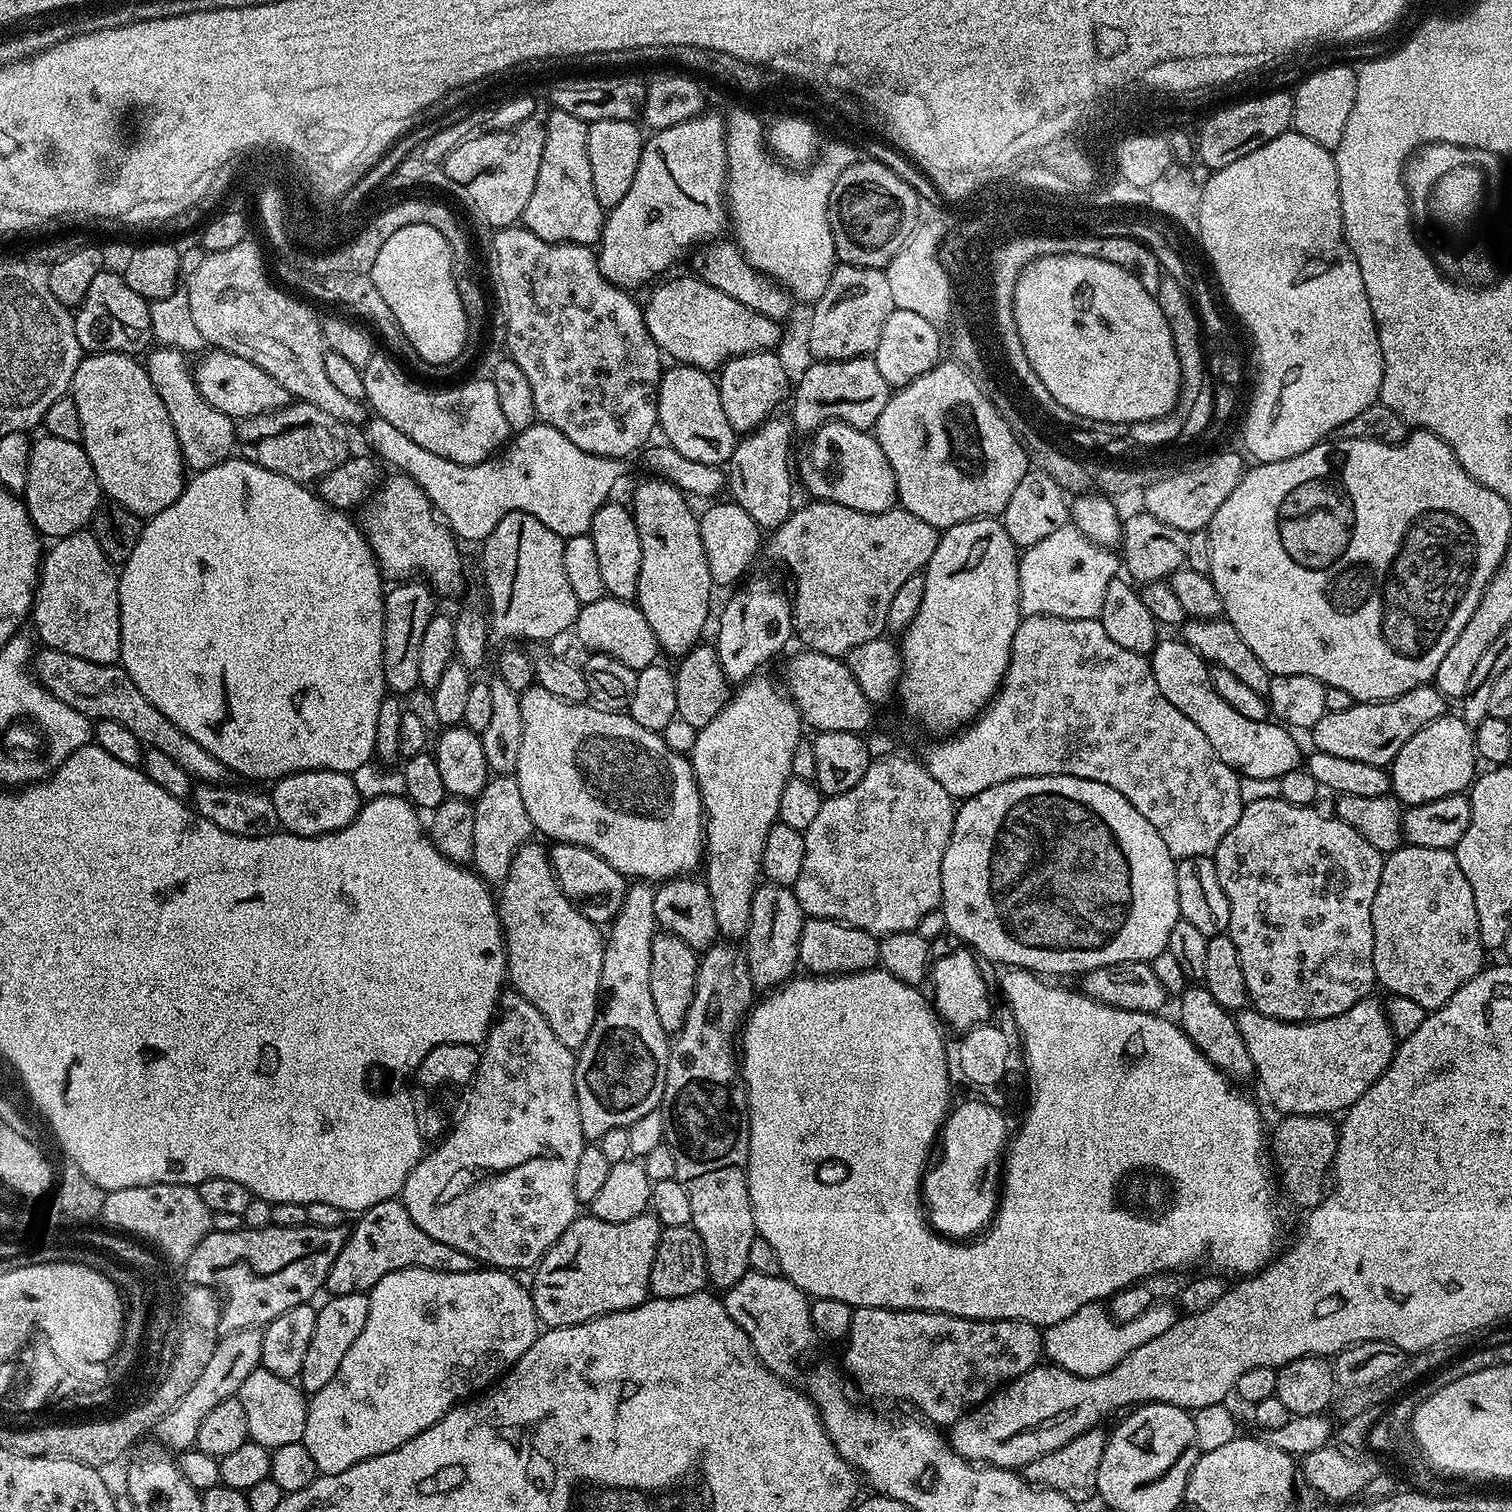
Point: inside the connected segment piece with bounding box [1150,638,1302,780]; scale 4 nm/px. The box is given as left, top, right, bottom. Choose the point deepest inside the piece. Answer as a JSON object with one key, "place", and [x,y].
{"place":[1264,749]}

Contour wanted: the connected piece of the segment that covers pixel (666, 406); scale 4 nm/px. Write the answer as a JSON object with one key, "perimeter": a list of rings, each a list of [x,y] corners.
{"perimeter":[[[677,363],[675,366],[676,368],[668,368],[665,367],[663,369],[661,378],[660,378],[660,385],[658,386],[658,390],[656,391],[656,405],[658,406],[658,428],[659,431],[662,433],[664,431],[663,438],[669,445],[672,446],[674,450],[682,454],[685,458],[690,458],[693,462],[700,462],[706,464],[715,464],[719,466],[727,465],[728,459],[734,454],[734,450],[736,449],[736,441],[738,439],[738,434],[732,427],[730,426],[730,421],[726,418],[726,410],[722,410],[722,398],[720,397],[720,385],[717,383],[715,379],[712,380],[707,371],[703,368],[693,368],[691,364],[682,364]]]}

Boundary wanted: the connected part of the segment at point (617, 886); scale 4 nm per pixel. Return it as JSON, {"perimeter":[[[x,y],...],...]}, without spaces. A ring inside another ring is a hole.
{"perimeter":[[[553,843],[550,848],[550,859],[558,886],[562,894],[566,894],[568,901],[583,916],[590,918],[590,922],[598,926],[611,925],[618,910],[622,910],[622,898],[629,886],[626,877],[614,870],[610,862],[577,844]]]}

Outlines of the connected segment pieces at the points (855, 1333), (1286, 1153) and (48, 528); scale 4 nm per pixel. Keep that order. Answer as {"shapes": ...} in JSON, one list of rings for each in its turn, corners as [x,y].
{"shapes":[[[[854,1308],[852,1310],[852,1321],[850,1322],[850,1334],[843,1348],[845,1368],[843,1368],[843,1371],[849,1377],[852,1375],[860,1383],[860,1388],[866,1395],[873,1396],[876,1400],[905,1400],[906,1403],[913,1404],[917,1408],[915,1411],[927,1423],[933,1426],[951,1426],[964,1413],[971,1412],[977,1404],[987,1400],[992,1393],[1000,1391],[1005,1384],[1011,1384],[1012,1381],[1017,1380],[1022,1374],[1026,1374],[1032,1368],[1037,1367],[1044,1356],[1044,1338],[1041,1329],[1037,1328],[1035,1324],[1022,1322],[1021,1320],[971,1320],[970,1318],[958,1318],[957,1316],[942,1314],[941,1312],[923,1312],[922,1310]]],[[[1310,1114],[1281,1115],[1279,1119],[1276,1129],[1273,1132],[1271,1129],[1270,1132],[1270,1156],[1282,1185],[1283,1195],[1285,1192],[1294,1203],[1301,1204],[1304,1210],[1311,1210],[1318,1207],[1326,1195],[1326,1177],[1332,1171],[1332,1160],[1336,1156],[1340,1137],[1337,1125],[1331,1124],[1328,1116]]],[[[44,434],[41,435],[41,440],[38,439],[32,445],[32,453],[28,461],[30,462],[30,470],[26,474],[26,490],[22,493],[22,499],[24,505],[28,508],[28,516],[32,519],[32,524],[36,527],[37,532],[40,533],[41,537],[48,538],[59,538],[62,536],[69,536],[75,532],[87,529],[92,522],[92,516],[96,513],[97,508],[102,503],[102,493],[100,491],[100,483],[98,478],[94,474],[94,466],[90,466],[90,458],[84,453],[83,447],[77,441],[67,440],[66,438],[54,438],[53,436]]]]}

